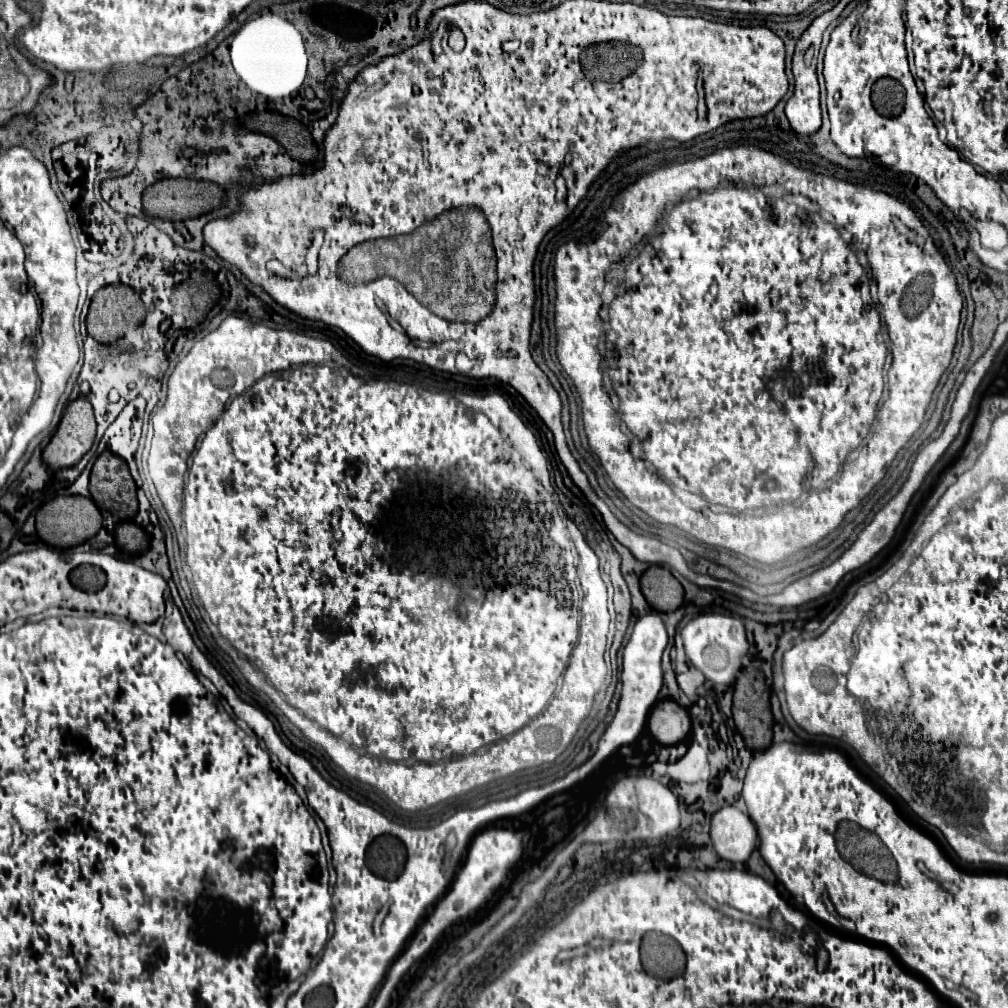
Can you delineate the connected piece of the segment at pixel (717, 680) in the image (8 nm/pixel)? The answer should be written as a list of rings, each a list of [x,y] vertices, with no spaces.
[[[702,612],[696,618],[693,617],[688,624],[678,626],[674,636],[674,648],[676,657],[673,666],[676,666],[680,656],[688,656],[688,660],[714,684],[732,684],[736,682],[736,676],[742,670],[742,658],[748,652],[746,628],[743,620],[732,614]]]

